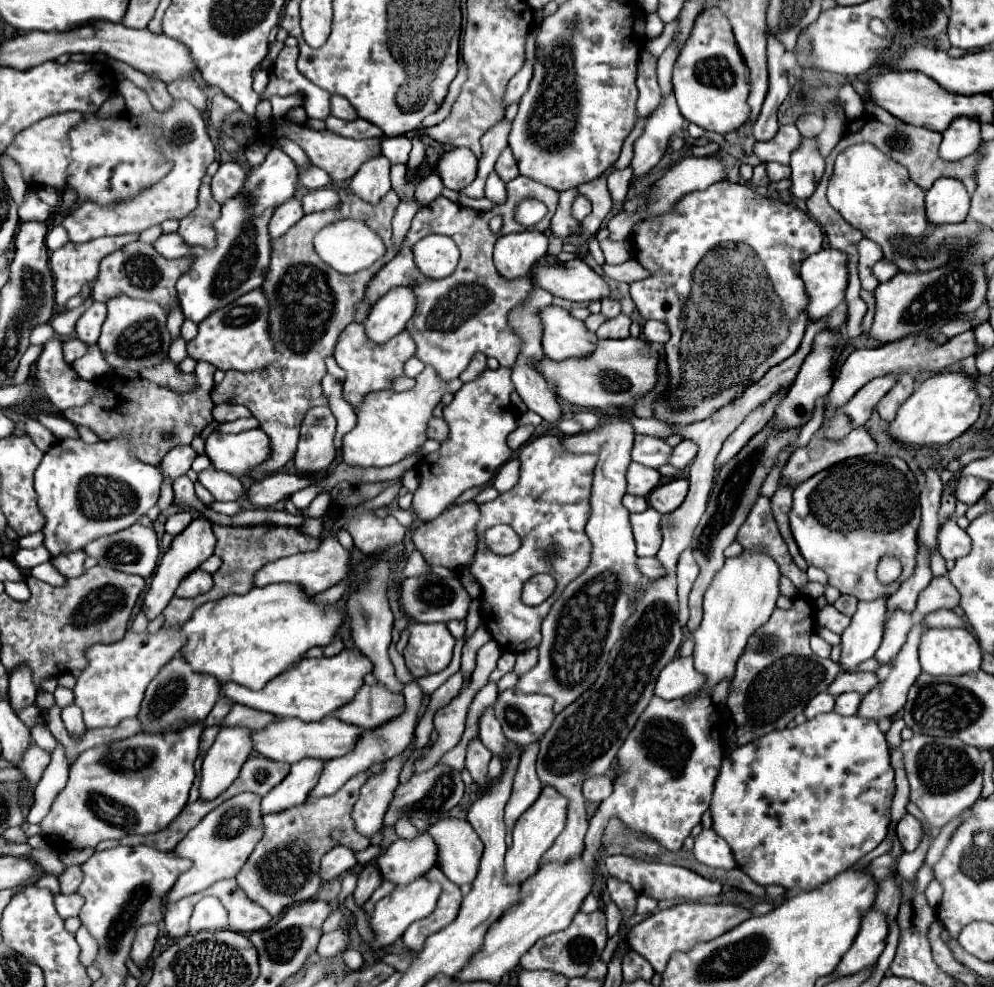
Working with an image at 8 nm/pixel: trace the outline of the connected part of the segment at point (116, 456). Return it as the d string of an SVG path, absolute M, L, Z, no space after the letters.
M126 434L86 444L80 438L56 442L34 473L40 512L46 516L44 546L52 556L82 550L90 540L138 522L160 498L162 472L138 460Z

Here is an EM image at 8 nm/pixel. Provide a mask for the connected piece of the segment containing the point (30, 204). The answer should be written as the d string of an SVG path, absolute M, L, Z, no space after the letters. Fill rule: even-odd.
M28 192L26 202L20 208L20 224L30 222L30 220L44 222L44 220L48 220L50 214L52 214L52 208L48 204L44 204L42 200L38 200L38 196L34 192Z

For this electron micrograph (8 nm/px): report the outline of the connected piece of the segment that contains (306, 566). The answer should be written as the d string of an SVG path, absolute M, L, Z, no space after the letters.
M326 536L320 544L320 548L316 552L306 552L306 554L294 554L288 558L280 558L274 560L266 566L262 566L256 574L254 574L254 586L268 586L268 584L282 584L282 582L290 582L290 584L298 584L300 588L304 588L306 594L314 596L318 592L328 590L330 586L338 584L340 580L344 580L348 576L350 570L350 554L346 548L340 546L340 542L334 536Z

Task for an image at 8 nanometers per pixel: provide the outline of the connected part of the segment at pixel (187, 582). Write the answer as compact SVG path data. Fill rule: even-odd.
M194 570L192 574L188 574L188 576L182 580L182 584L180 584L178 590L176 590L176 596L178 596L178 598L194 598L194 596L198 596L198 594L208 592L212 586L214 586L212 574L208 574L208 572L204 572L204 570Z

